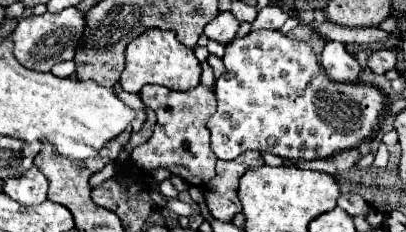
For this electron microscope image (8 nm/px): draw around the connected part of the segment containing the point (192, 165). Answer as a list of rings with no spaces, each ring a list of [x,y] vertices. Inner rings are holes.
[[[200,84],[200,88],[192,88],[190,92],[170,92],[160,86],[146,86],[140,92],[142,102],[156,112],[156,126],[152,136],[132,150],[130,160],[134,166],[154,172],[156,168],[166,168],[172,174],[184,178],[192,186],[208,184],[216,170],[216,156],[210,148],[210,132],[206,128],[206,120],[214,114],[214,90],[208,90]]]

